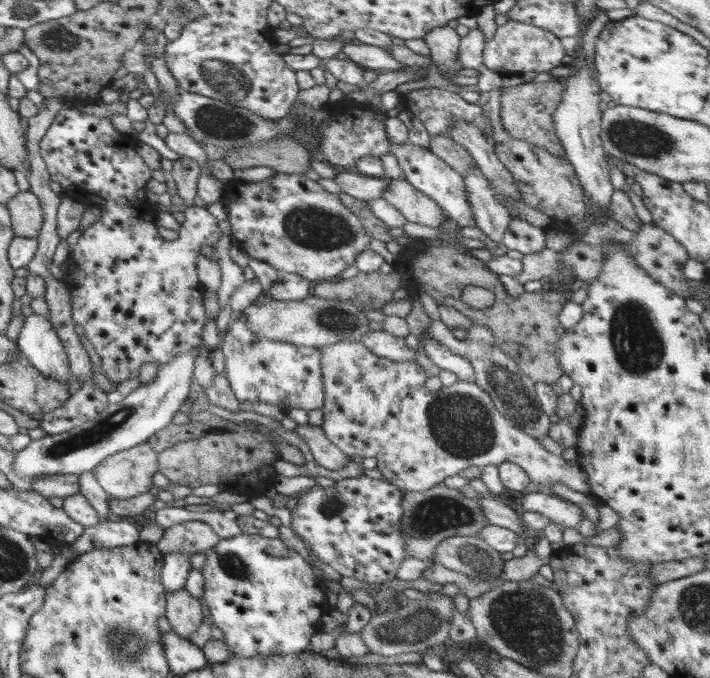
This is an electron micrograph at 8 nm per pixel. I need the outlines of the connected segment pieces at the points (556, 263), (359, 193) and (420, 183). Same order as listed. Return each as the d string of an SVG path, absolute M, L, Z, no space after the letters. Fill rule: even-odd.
M542 249L542 252L532 252L525 254L521 262L523 265L523 272L516 276L515 279L524 284L531 280L540 280L552 276L552 274L560 273L563 266L561 266L562 255L560 251Z
M341 170L334 176L334 182L340 186L342 193L348 194L358 200L369 201L382 197L384 187L390 183L390 179L383 177L368 177L354 170Z
M387 136L387 142L390 144L390 152L396 160L400 168L402 168L402 178L406 179L416 190L420 190L422 194L429 196L444 210L446 217L450 217L452 221L456 221L461 227L475 226L472 210L468 206L468 196L466 196L466 186L464 186L464 178L457 173L446 162L440 160L432 151L425 147L410 143L394 143Z

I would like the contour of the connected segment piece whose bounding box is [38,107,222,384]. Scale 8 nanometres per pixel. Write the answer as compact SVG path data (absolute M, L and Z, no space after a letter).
M80 108L60 109L48 131L38 144L38 152L46 164L52 182L58 182L66 197L80 201L86 207L101 208L101 217L82 231L71 251L76 270L68 274L65 285L71 294L71 315L83 326L84 336L100 356L106 377L114 384L139 376L142 365L148 362L166 364L174 356L190 352L202 343L202 328L206 310L203 298L205 286L198 279L198 253L204 246L215 246L222 235L218 220L207 208L187 206L181 216L179 237L164 240L155 222L144 222L144 204L137 198L137 190L146 187L151 170L136 152L136 137L118 133L106 117L88 115Z

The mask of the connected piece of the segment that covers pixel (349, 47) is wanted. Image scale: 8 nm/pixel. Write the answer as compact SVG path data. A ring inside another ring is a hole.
M346 44L342 46L342 52L346 55L346 59L354 62L363 69L378 71L379 73L387 73L402 70L402 66L398 65L382 47L371 46L366 44Z

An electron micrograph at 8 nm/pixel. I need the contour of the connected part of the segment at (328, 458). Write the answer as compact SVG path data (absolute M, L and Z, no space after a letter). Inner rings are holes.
M298 425L293 431L308 444L314 456L314 466L323 467L328 472L332 472L339 471L350 461L350 457L328 440L320 426Z

